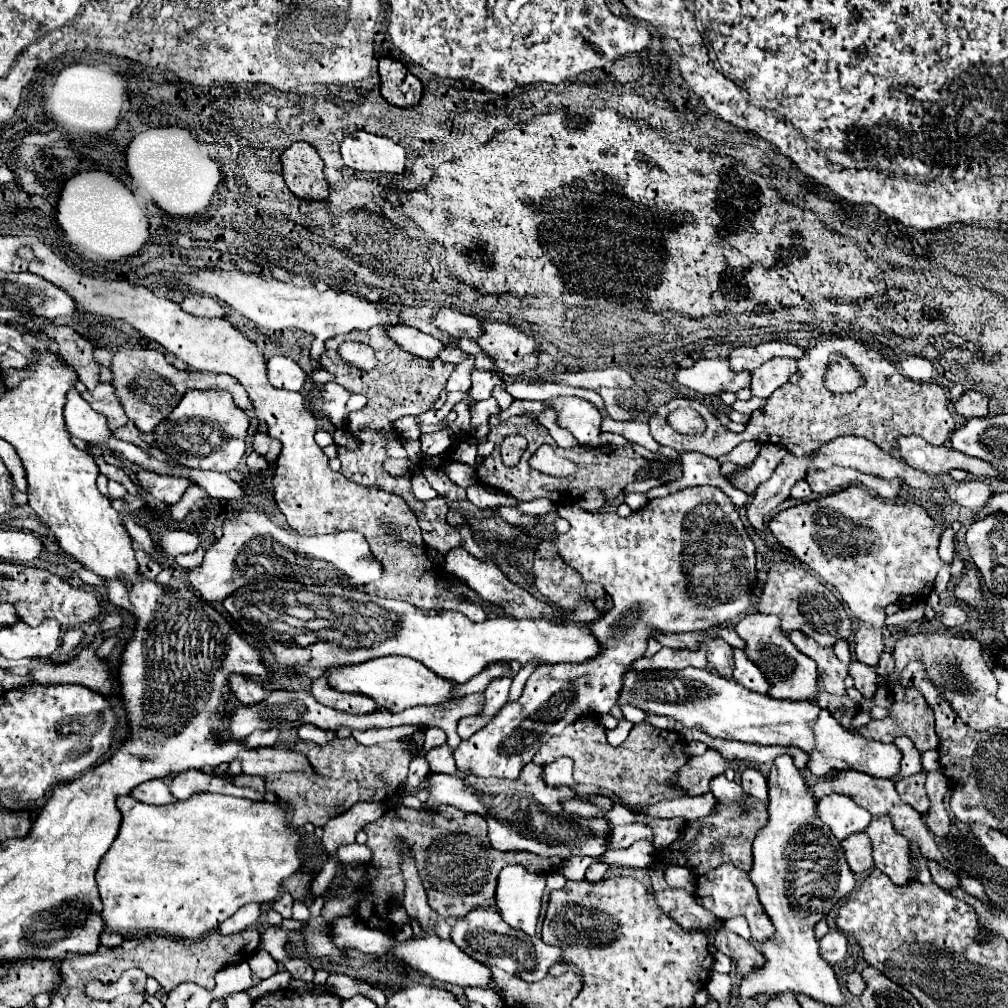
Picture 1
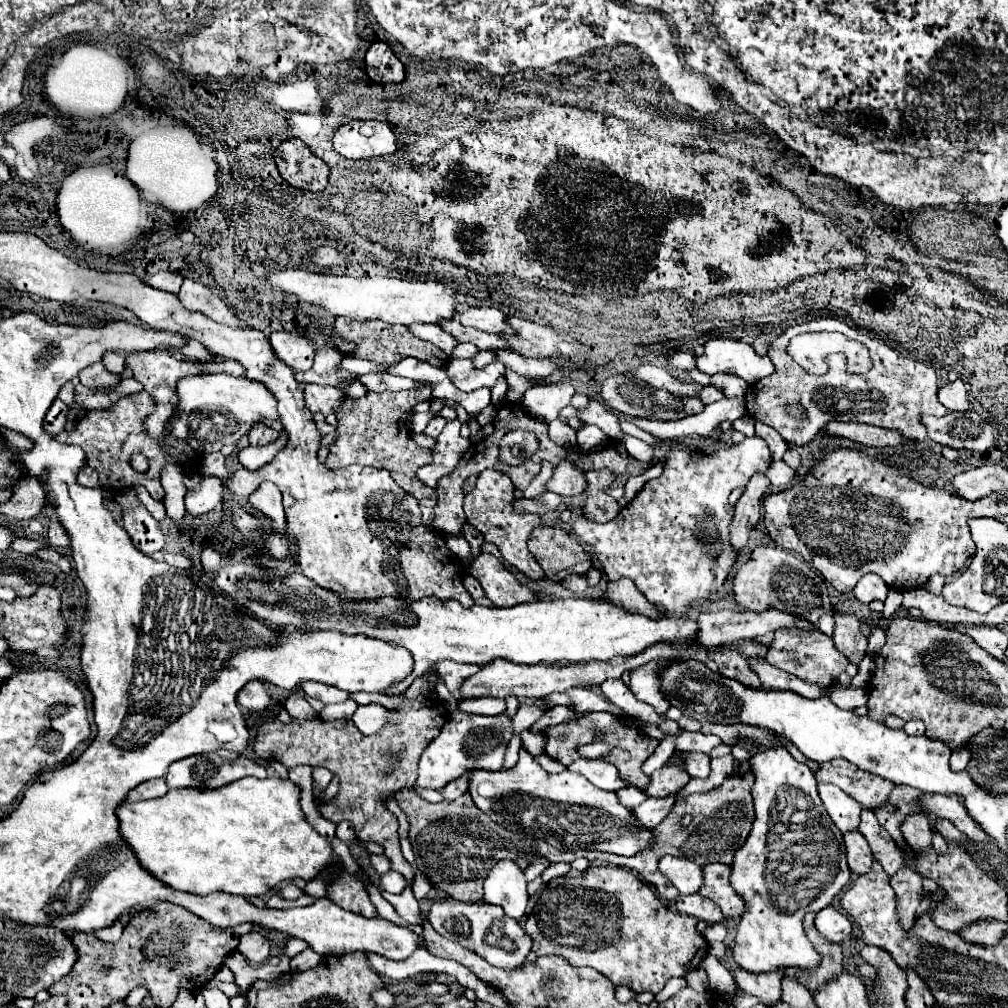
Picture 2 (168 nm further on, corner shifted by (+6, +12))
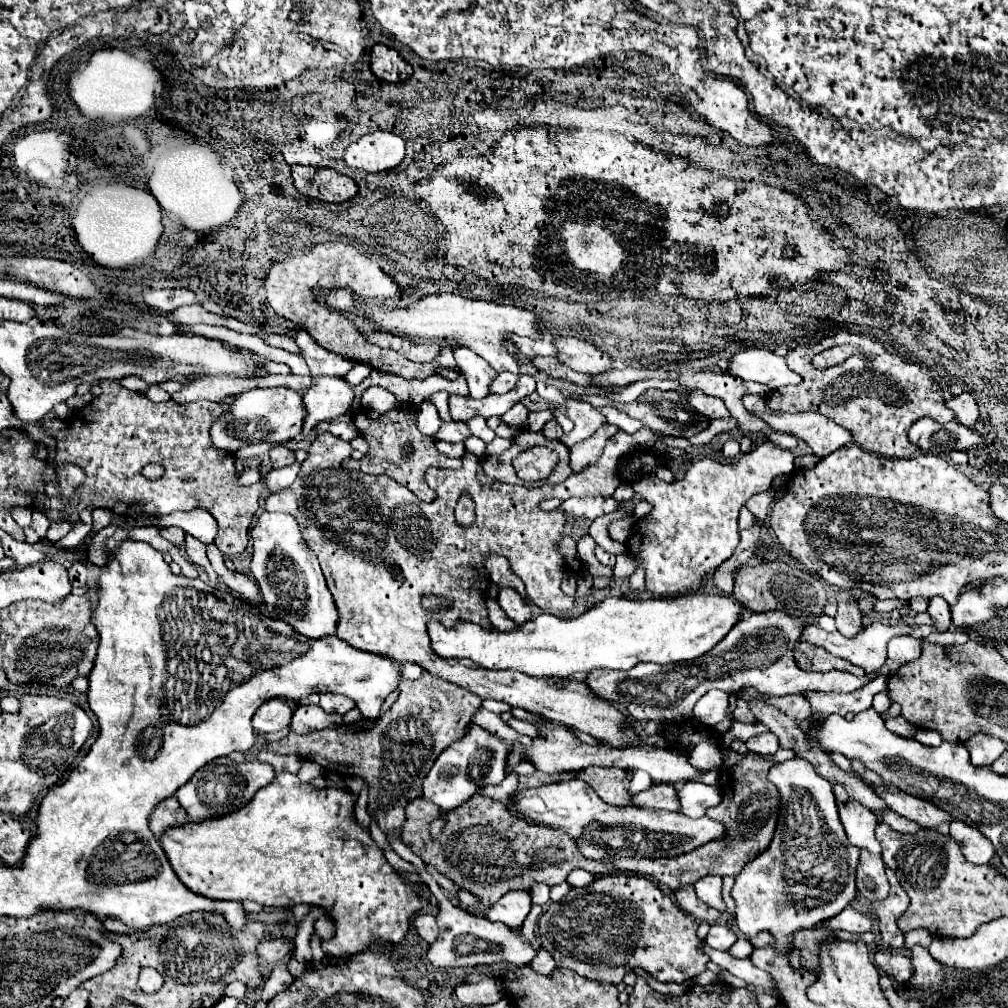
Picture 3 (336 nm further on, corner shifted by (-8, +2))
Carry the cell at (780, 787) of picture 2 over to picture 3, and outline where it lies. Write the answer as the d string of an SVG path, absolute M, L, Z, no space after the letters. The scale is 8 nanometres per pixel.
M792 758L782 764L774 764L768 778L780 790L780 816L776 832L770 846L750 860L736 876L732 896L736 900L736 924L740 932L748 938L758 936L760 932L770 932L774 938L772 948L776 952L790 954L794 950L794 932L814 928L816 924L840 914L856 898L856 864L860 848L852 846L844 834L834 802L833 786L826 778L820 778L816 770L812 770L810 762Z

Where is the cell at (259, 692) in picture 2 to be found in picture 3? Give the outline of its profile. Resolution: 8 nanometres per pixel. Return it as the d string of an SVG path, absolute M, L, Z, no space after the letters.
M272 698L256 710L256 714L252 718L252 726L256 732L262 732L262 734L276 732L276 730L288 726L290 718L292 718L292 708L284 700Z

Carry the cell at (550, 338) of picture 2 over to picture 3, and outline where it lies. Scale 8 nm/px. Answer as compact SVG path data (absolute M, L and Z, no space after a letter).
M556 336L554 346L558 348L558 362L586 374L600 374L612 368L608 354L598 350L592 342L576 336Z

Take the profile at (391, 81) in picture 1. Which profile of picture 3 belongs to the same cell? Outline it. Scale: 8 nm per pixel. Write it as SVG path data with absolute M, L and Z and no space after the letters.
M376 44L372 48L370 68L376 78L384 82L406 82L412 76L412 66L400 58L394 48L388 48L384 44Z

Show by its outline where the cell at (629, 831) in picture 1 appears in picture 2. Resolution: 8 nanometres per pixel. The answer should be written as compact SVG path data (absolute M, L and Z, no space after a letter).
M674 792L674 796L666 796L666 798L648 798L638 808L634 808L634 816L640 820L640 824L644 828L654 828L670 814L676 798L678 798L678 792Z

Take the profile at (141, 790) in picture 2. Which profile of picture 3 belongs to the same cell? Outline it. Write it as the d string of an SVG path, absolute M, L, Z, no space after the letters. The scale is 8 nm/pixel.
M166 798L164 802L160 802L152 814L150 814L150 830L154 832L154 836L158 838L168 826L180 826L188 820L184 808L180 806L180 802L176 798Z

